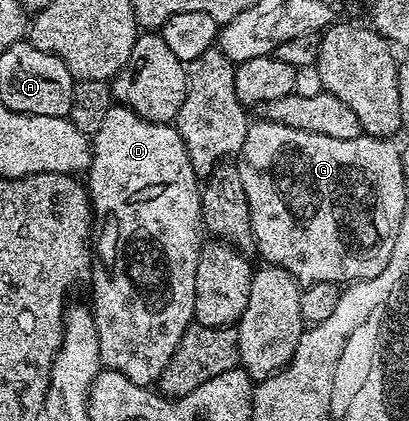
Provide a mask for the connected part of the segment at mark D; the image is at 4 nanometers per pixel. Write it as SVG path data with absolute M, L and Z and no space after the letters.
M110 106L107 118L103 118L103 126L92 133L91 147L93 157L87 169L87 187L89 190L89 204L93 207L96 220L95 239L91 244L91 285L93 284L93 321L95 330L99 334L99 354L102 365L111 371L118 371L129 378L131 382L146 386L153 386L160 381L163 370L171 362L175 350L179 346L179 338L194 323L195 310L195 266L201 257L203 243L203 225L201 223L201 184L197 171L191 166L191 158L187 158L187 146L183 146L183 138L177 133L173 124L151 122L130 108L124 106Z

